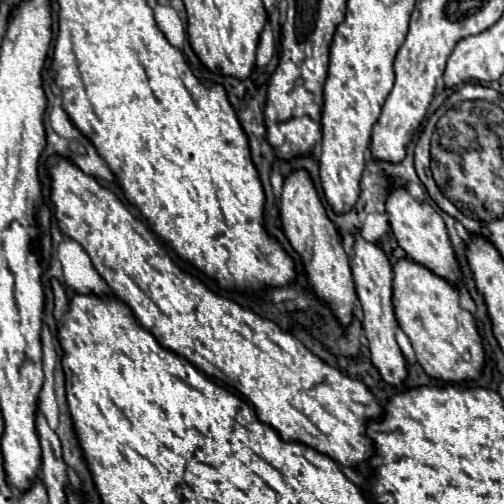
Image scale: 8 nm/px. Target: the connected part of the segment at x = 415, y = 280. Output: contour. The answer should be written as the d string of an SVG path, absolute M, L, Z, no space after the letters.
M399 259L393 265L393 307L399 327L409 335L427 375L443 381L479 377L485 361L481 337L473 315L459 305L459 291L447 279L411 259Z

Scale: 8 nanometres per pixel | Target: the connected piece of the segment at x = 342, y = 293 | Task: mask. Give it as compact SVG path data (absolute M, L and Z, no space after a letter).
M305 169L291 171L283 181L281 191L281 207L279 207L283 231L287 233L287 239L291 241L291 247L301 255L309 283L319 299L331 305L335 315L341 319L341 323L349 323L353 315L353 305L357 301L355 297L355 283L351 277L349 257L341 247L341 237L333 225L333 221L327 217L327 211L317 195L317 189Z

